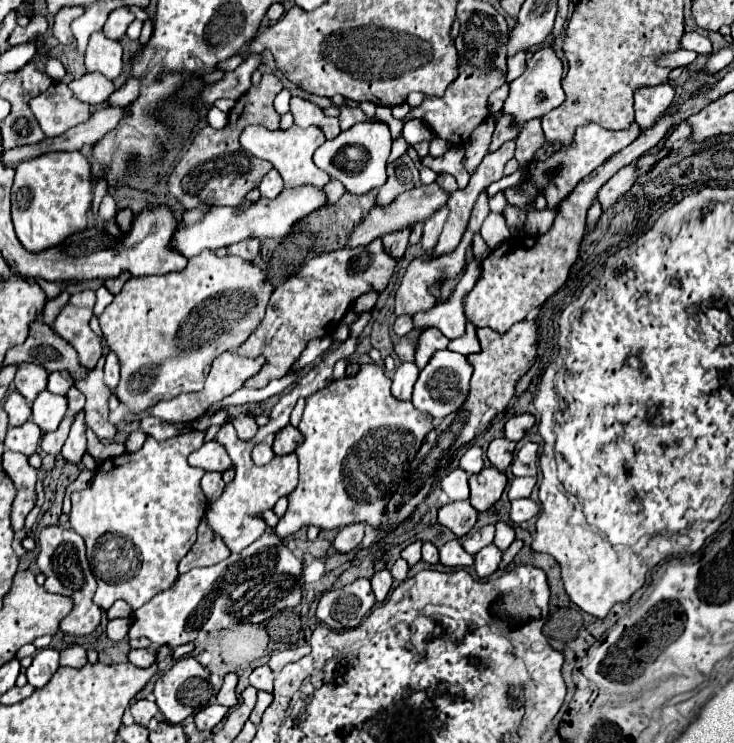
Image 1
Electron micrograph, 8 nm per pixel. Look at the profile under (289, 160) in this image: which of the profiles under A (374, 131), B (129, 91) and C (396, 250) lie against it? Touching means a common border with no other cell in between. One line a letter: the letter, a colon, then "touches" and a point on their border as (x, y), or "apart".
A: touches (316, 164)
B: apart
C: apart

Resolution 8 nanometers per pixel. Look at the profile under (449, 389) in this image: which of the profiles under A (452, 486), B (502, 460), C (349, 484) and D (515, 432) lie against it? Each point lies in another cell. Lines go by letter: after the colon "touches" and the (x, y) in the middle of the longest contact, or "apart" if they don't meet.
A: apart
B: apart
C: touches (420, 410)
D: apart

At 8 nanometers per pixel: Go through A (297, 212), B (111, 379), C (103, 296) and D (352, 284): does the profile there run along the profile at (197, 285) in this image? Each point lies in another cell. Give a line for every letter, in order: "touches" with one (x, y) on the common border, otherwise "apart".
A: touches (200, 252)
B: touches (118, 369)
C: touches (106, 306)
D: touches (260, 321)

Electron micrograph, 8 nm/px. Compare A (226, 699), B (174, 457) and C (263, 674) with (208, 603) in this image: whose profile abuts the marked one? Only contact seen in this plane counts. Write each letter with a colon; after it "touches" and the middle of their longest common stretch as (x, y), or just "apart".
A: apart
B: touches (158, 593)
C: apart

